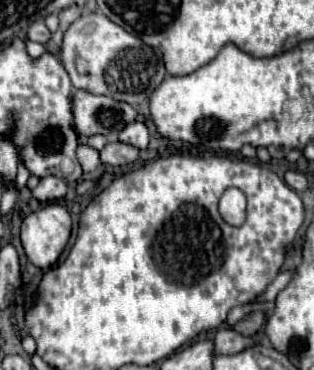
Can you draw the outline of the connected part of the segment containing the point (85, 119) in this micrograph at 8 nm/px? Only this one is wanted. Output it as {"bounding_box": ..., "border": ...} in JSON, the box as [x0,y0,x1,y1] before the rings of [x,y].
{"bounding_box":[72,90,138,140],"border":[[[74,90],[72,94],[72,118],[80,136],[102,134],[114,140],[126,124],[136,120],[136,116],[138,112],[130,104],[110,96],[92,94],[88,90]]]}

